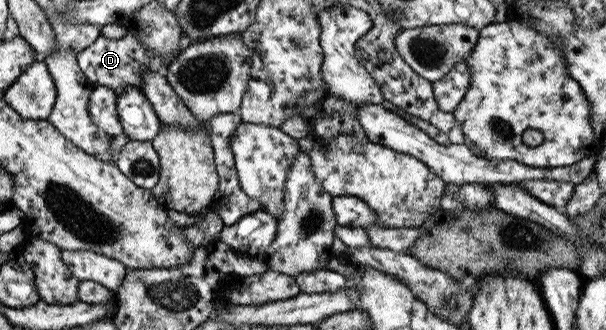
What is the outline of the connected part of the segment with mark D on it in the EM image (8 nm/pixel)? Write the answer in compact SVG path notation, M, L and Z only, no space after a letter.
M132 33L118 39L106 38L101 34L77 54L77 62L88 82L92 82L94 86L107 86L120 96L127 86L143 88L142 71L163 71L164 60L154 54L153 50L146 48Z

